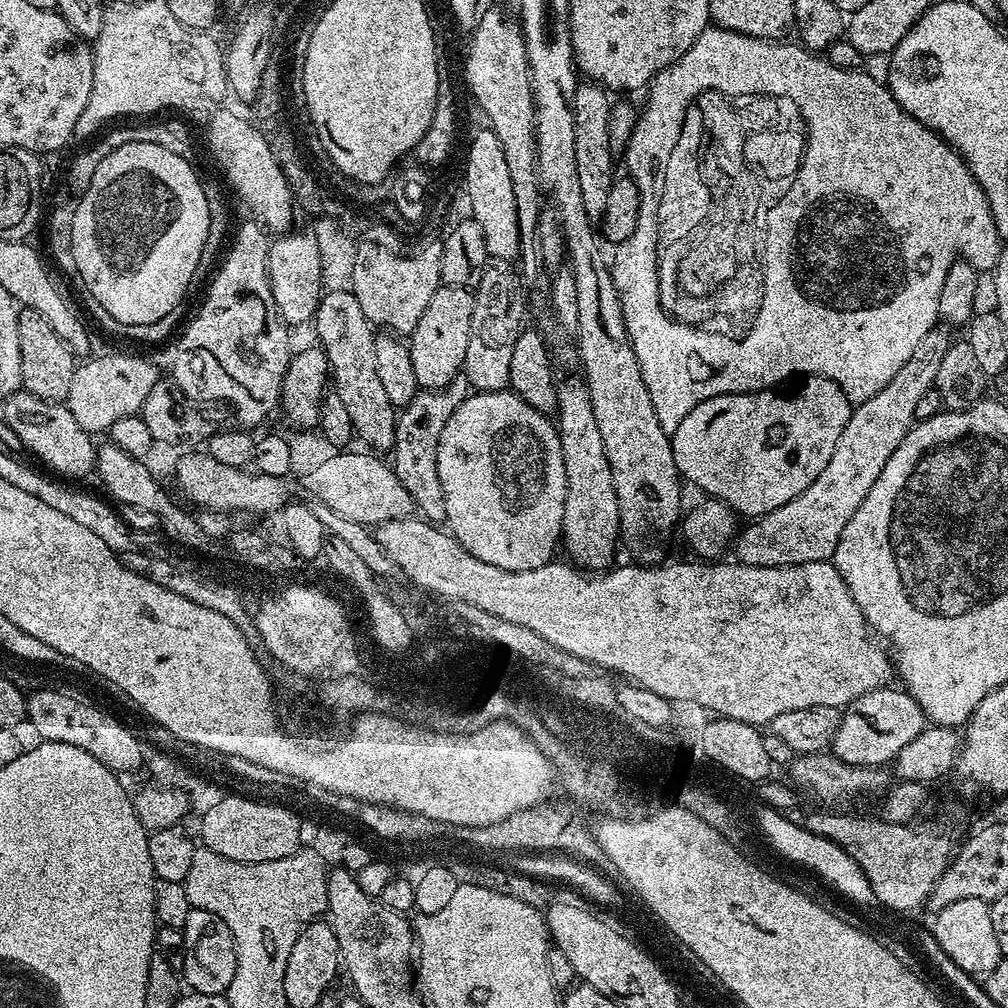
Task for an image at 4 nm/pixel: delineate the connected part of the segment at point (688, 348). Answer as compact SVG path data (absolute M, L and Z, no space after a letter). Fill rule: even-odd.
M709 26L704 29L702 34L682 54L682 58L668 68L663 68L661 72L652 79L652 83L646 89L648 101L644 104L644 113L636 120L636 129L632 132L632 141L628 144L628 169L629 173L644 171L647 167L652 167L653 163L664 153L668 152L670 142L674 139L680 125L685 105L688 104L689 97L697 97L708 92L708 84L720 84L720 88L729 92L757 91L758 94L772 94L781 101L792 100L794 107L800 111L800 116L804 119L804 128L808 131L808 144L803 145L804 156L800 159L800 169L795 176L791 177L788 189L783 190L782 195L769 212L768 244L766 248L766 281L767 293L763 295L763 307L760 312L758 322L752 323L752 329L743 333L740 340L731 341L729 338L717 339L715 336L704 335L702 332L692 331L689 328L678 326L678 322L660 304L658 265L656 263L656 250L658 247L658 228L655 223L649 222L646 226L637 226L634 234L626 238L622 243L615 245L613 256L610 256L610 271L614 290L620 296L620 309L624 315L624 325L628 331L628 341L632 344L634 354L638 358L638 366L642 370L642 378L646 390L650 390L650 402L654 402L654 414L658 414L658 426L669 438L678 430L678 425L682 423L682 418L698 406L698 402L706 402L715 396L725 396L735 392L763 392L775 389L783 380L788 380L791 376L795 378L807 378L810 376L821 376L827 380L832 380L837 386L847 394L849 401L853 405L866 402L898 370L902 370L902 365L910 359L910 354L922 342L922 337L937 327L938 324L938 294L942 294L942 282L946 280L946 270L958 259L965 260L978 270L995 269L998 258L1002 251L1002 241L998 230L994 226L994 218L990 214L990 202L986 202L986 194L982 186L970 174L967 164L958 153L951 148L942 137L931 132L922 122L915 120L898 102L893 98L883 83L880 84L868 73L868 70L842 70L834 66L823 55L808 51L807 48L799 43L784 44L785 42L773 42L771 40L759 40L753 36L747 36L741 32L731 32L719 26Z

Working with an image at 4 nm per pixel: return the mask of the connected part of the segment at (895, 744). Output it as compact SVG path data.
M892 687L870 690L843 709L840 725L830 745L831 755L850 766L888 766L908 743L914 742L914 738L922 734L926 726L924 711L903 687Z

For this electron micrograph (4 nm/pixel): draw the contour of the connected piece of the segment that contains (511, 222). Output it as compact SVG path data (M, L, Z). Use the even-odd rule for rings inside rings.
M480 133L468 155L468 191L472 194L472 205L468 212L478 227L482 229L482 239L486 241L489 257L496 262L512 262L519 257L522 247L518 230L518 208L514 206L514 184L510 182L510 170L506 167L506 158L502 142L498 138Z

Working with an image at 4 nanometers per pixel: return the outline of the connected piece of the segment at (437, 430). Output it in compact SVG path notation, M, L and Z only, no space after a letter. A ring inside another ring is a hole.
M461 374L442 389L417 392L405 408L399 409L396 418L394 446L390 453L392 473L406 486L413 509L429 524L440 526L446 521L446 494L442 494L442 478L438 478L438 438L442 438L442 430L446 430L450 414L462 406L469 394L468 380Z

